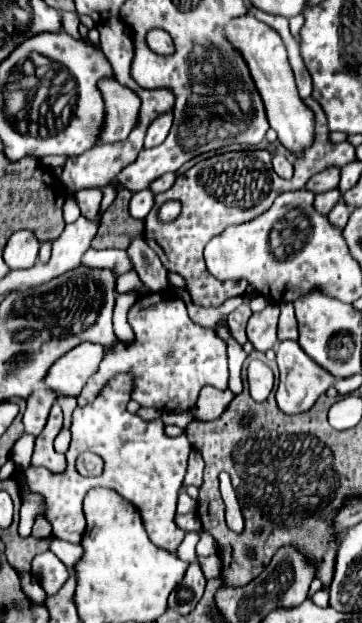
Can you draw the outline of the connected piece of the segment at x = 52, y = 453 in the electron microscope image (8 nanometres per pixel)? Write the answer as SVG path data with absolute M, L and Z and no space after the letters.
M56 402L48 416L48 424L42 434L36 438L32 466L44 466L54 474L62 474L66 470L66 458L54 450L54 438L62 428L62 408Z

